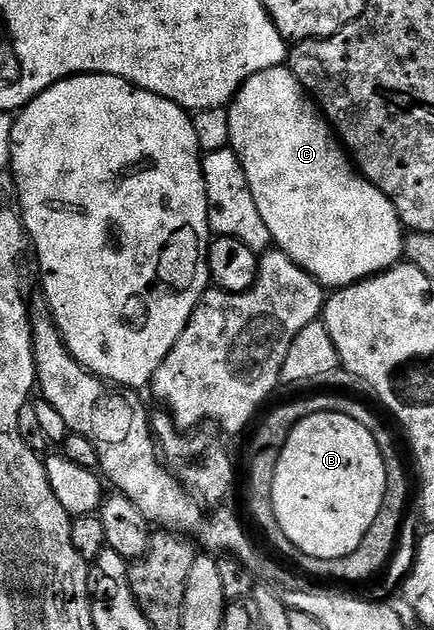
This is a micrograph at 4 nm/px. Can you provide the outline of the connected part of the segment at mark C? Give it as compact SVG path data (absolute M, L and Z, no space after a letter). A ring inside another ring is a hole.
M283 65L264 69L256 73L240 88L238 94L234 96L234 102L228 107L230 116L228 117L228 129L230 130L230 147L236 157L239 158L240 165L243 166L244 174L248 179L248 186L252 191L252 198L256 201L256 208L260 211L260 216L264 223L268 225L268 232L273 239L273 246L284 252L296 265L300 265L312 278L321 283L323 288L337 289L347 287L353 283L358 283L362 279L368 279L372 275L379 275L381 271L387 271L399 262L404 255L404 228L392 201L376 189L376 185L368 182L359 172L357 166L352 162L347 150L342 146L339 138L334 133L333 127L326 121L325 115L316 106L313 99L306 94L300 85L300 81L290 71L289 66Z

